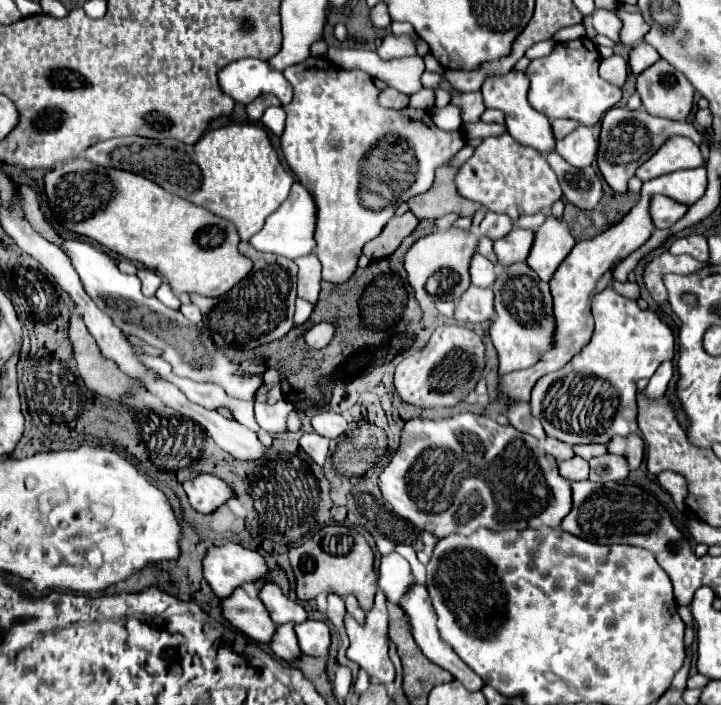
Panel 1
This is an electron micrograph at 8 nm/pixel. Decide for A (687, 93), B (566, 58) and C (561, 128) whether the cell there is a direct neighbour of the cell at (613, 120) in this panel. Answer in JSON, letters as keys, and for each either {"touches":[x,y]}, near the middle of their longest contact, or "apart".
{"A":{"touches":[661,116]},"B":{"touches":[609,109]},"C":"apart"}

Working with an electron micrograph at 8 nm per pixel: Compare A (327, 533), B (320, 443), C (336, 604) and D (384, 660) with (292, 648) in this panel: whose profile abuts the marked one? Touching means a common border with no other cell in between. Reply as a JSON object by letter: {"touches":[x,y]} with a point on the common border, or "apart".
{"A":"apart","B":"apart","C":"apart","D":"apart"}

